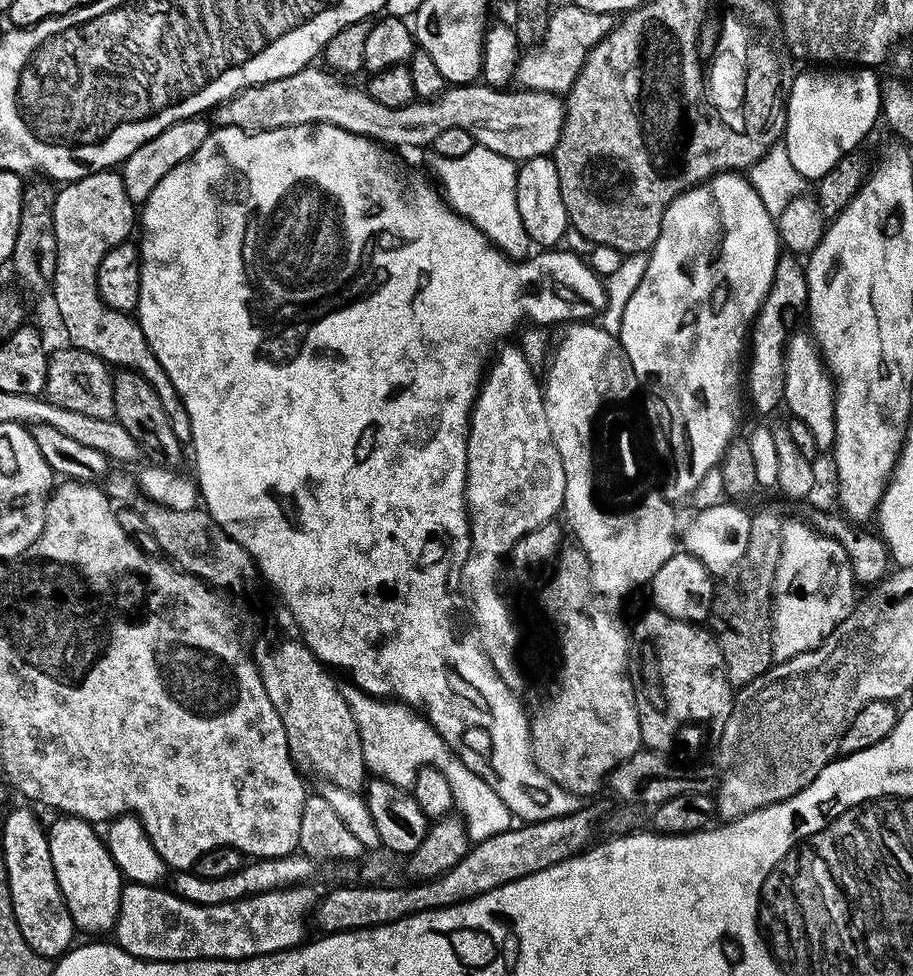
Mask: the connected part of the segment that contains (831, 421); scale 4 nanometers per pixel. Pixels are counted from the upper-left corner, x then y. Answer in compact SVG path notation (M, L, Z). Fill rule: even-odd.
M793 335L784 354L784 404L795 419L806 422L814 434L817 449L831 449L836 442L836 393L833 381L826 371L822 357L807 335Z

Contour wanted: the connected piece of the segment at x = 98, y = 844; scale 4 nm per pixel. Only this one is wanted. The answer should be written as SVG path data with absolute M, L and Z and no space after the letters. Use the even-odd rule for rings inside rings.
M71 814L61 815L60 820L47 829L48 845L50 846L50 862L54 862L54 870L58 878L58 886L64 895L66 906L72 915L72 923L77 929L84 932L108 932L116 927L118 910L120 909L120 889L122 877L114 858L110 858L108 846L104 843L101 833L95 832L93 825L87 820L81 820L79 816Z

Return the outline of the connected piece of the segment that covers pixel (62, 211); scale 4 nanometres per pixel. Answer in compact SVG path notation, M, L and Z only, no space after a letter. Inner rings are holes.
M105 170L65 183L57 191L52 217L56 235L56 273L50 283L54 298L58 298L55 315L63 327L67 343L94 354L109 365L141 372L146 382L154 386L158 398L162 398L162 406L166 406L176 437L182 442L191 441L186 406L182 406L178 390L174 390L174 382L170 382L166 370L162 370L154 350L150 350L146 334L142 334L139 323L129 313L108 306L100 297L96 285L102 258L110 254L114 246L125 243L131 237L128 235L132 227L134 232L138 224L138 208L126 194L123 175L116 170Z

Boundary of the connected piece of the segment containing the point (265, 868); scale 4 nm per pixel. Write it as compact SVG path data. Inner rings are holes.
M293 854L290 856L266 856L246 862L234 874L225 874L222 878L202 878L195 870L176 870L171 873L171 891L181 896L184 900L189 900L202 906L218 906L226 902L241 900L246 896L253 896L258 892L269 892L275 888L289 888L299 885L314 868L313 861L303 854Z

